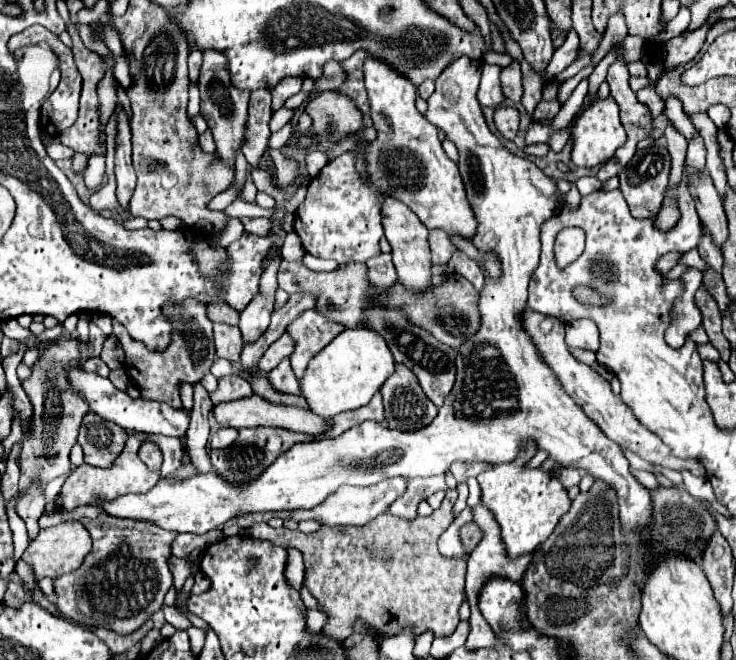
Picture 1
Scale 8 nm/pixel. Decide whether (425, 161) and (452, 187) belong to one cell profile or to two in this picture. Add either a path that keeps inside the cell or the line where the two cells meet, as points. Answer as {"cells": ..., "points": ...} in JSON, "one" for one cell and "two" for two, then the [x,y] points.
{"cells":"one","points":[[441,173]]}

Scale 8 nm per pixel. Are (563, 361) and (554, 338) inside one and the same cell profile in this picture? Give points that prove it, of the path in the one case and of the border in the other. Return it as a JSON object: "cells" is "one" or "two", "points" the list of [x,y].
{"cells":"one","points":[[561,350]]}

